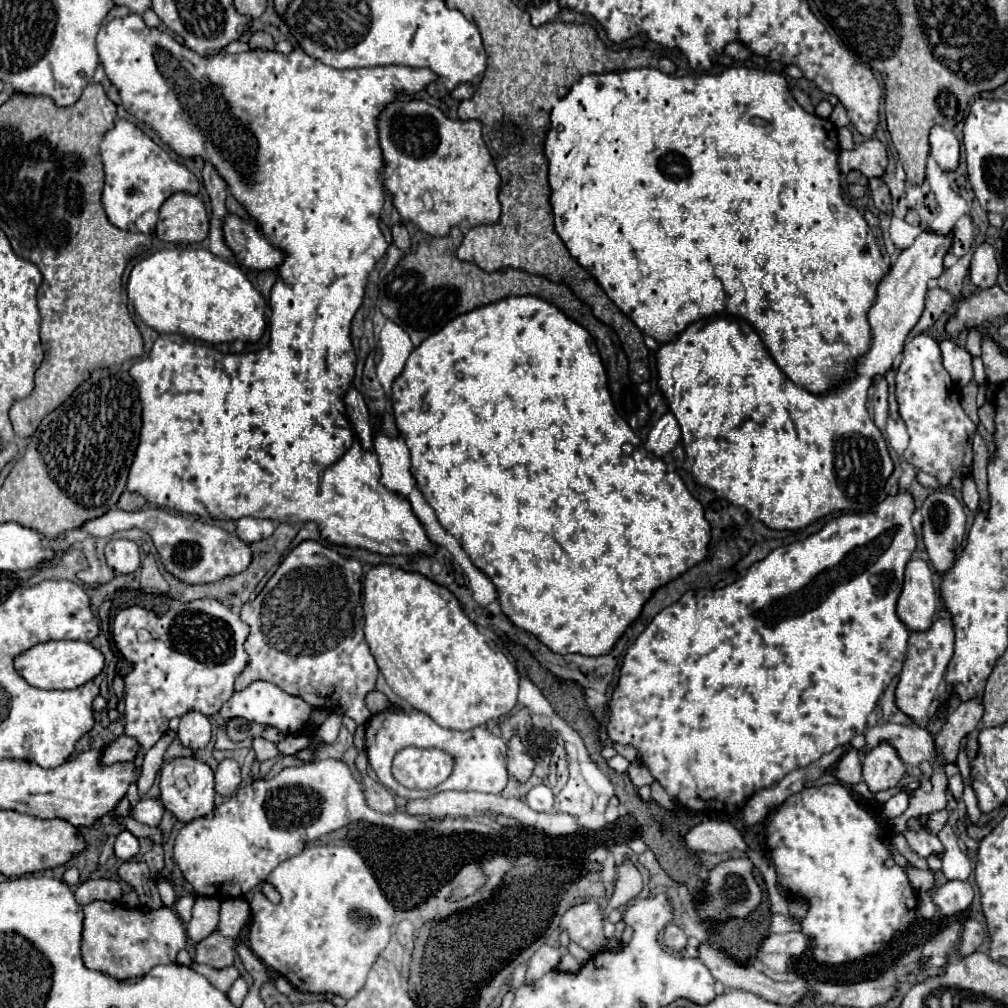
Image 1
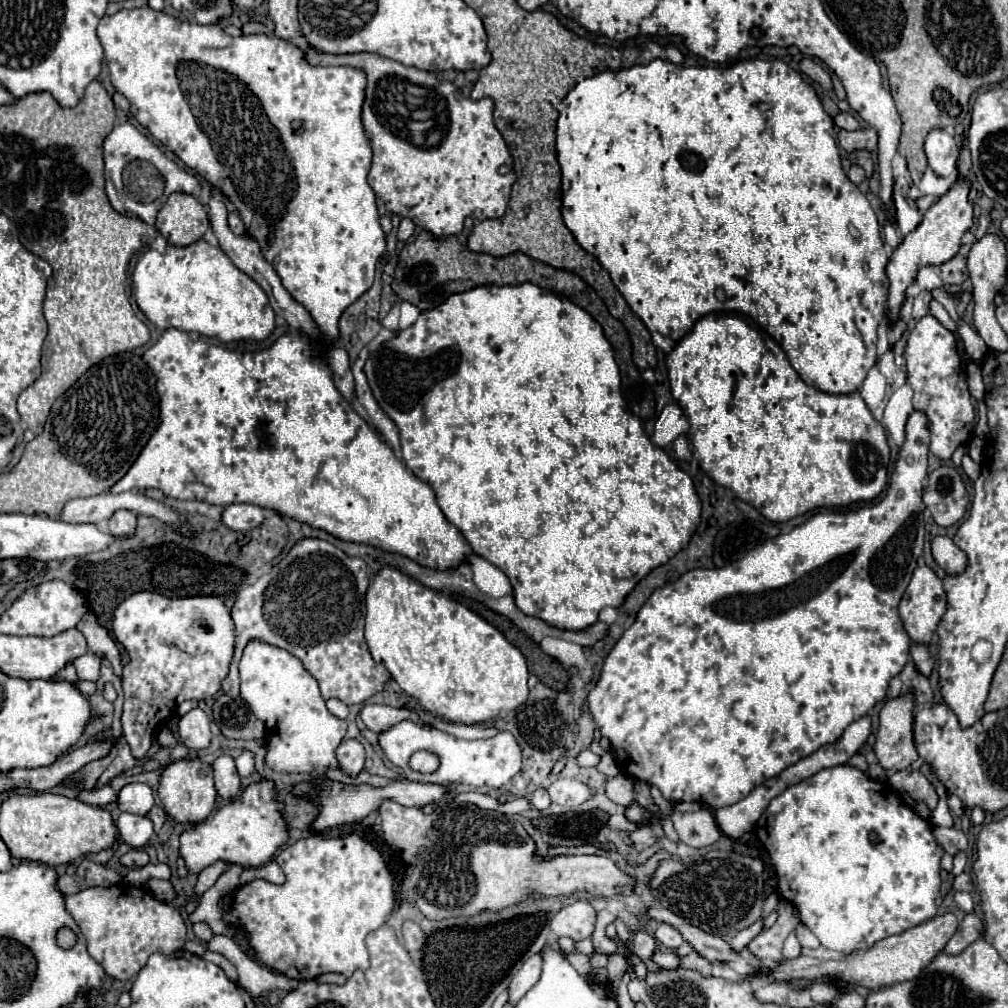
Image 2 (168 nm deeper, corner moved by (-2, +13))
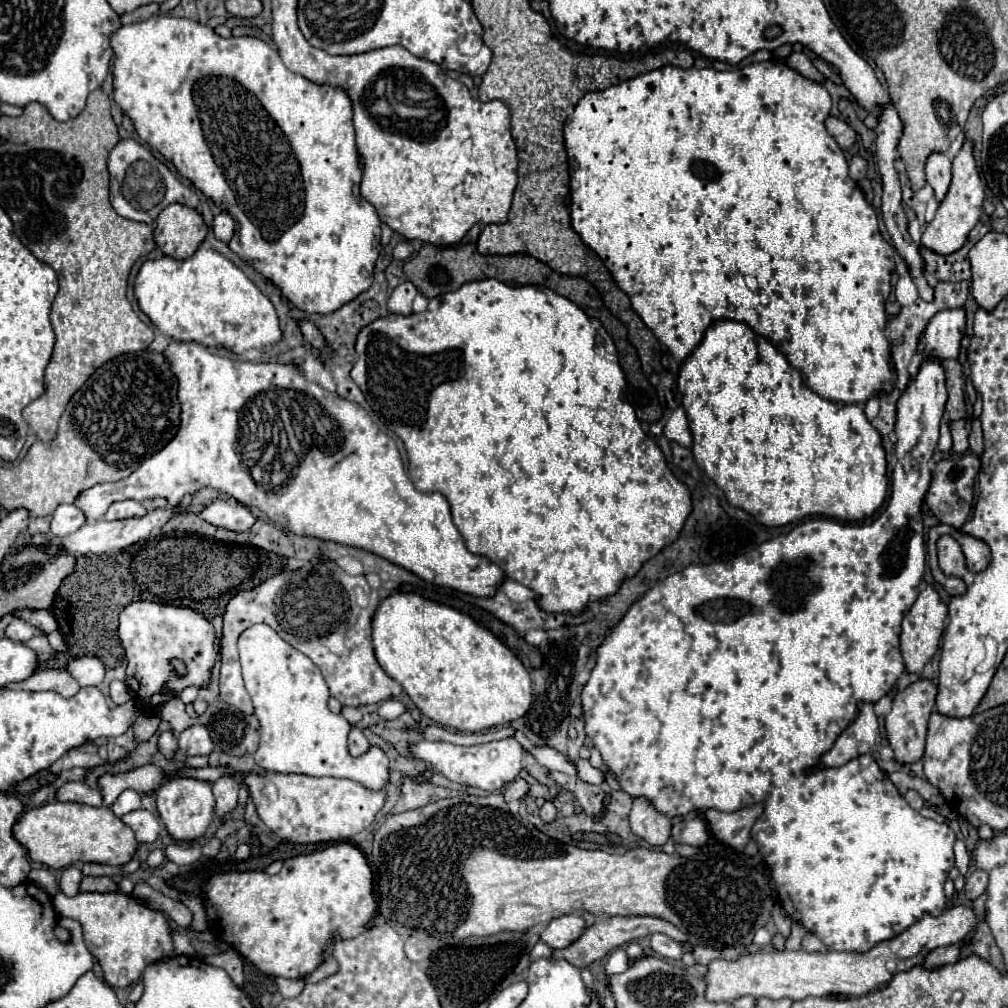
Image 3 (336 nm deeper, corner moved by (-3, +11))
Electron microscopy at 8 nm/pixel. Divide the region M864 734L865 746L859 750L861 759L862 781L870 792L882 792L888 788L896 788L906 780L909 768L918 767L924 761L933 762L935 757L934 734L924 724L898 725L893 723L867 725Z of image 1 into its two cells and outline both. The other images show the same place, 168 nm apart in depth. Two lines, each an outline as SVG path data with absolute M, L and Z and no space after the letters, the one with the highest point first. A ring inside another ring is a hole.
M874 721L867 727L868 730L864 734L866 744L859 750L859 755L864 756L878 744L886 742L896 750L901 762L907 768L918 767L924 761L933 762L934 734L924 724L876 724Z
M882 742L861 759L862 781L870 792L896 788L906 780L909 768L901 762L896 750Z

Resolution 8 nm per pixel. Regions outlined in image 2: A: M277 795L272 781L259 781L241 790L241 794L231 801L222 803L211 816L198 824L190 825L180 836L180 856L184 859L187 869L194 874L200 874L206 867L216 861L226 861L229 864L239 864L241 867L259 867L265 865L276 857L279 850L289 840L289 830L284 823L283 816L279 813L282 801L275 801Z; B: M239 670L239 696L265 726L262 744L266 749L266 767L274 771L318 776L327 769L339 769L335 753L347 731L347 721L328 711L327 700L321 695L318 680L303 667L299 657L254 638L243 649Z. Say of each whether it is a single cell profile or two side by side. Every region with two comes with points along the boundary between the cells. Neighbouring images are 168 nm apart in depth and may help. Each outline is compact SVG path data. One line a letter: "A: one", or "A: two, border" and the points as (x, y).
A: one
B: one

